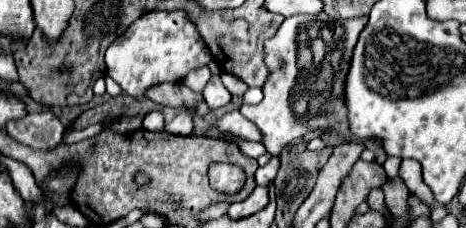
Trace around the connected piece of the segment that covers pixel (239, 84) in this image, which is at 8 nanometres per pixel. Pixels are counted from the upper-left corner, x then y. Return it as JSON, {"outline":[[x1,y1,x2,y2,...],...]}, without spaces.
{"outline":[[222,71,221,73,221,80,232,95,243,96,248,88,247,84,245,84,241,79,225,71]]}

